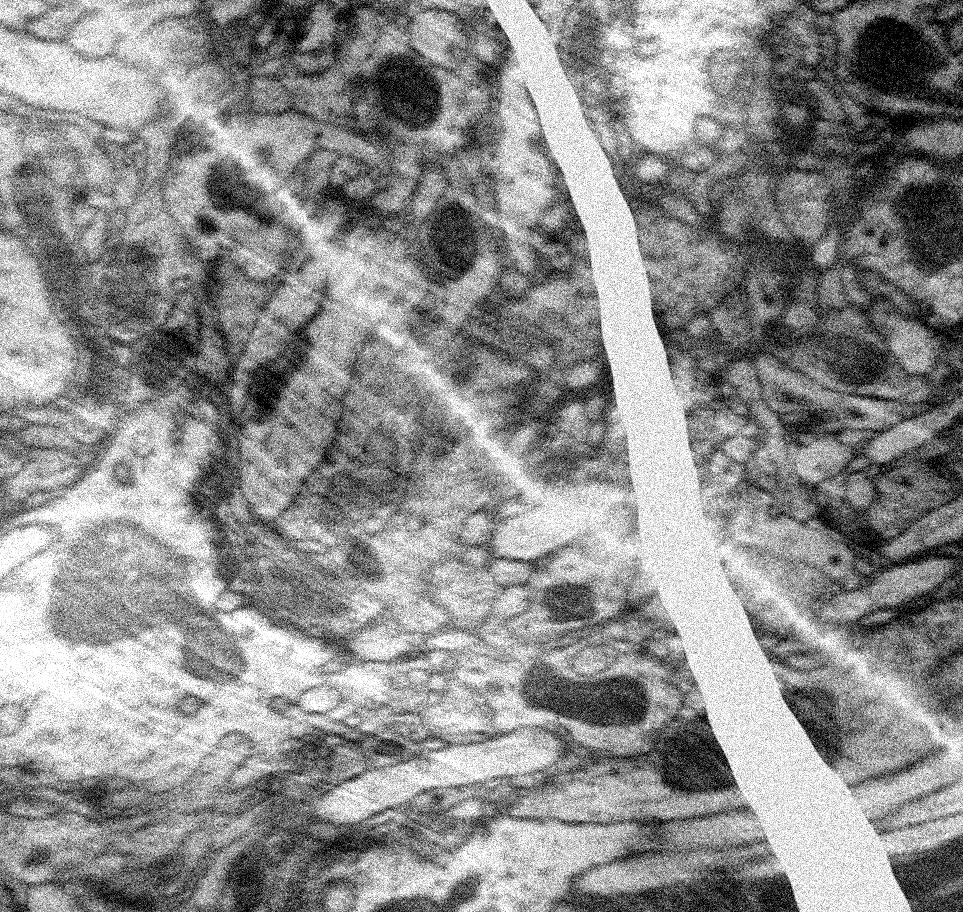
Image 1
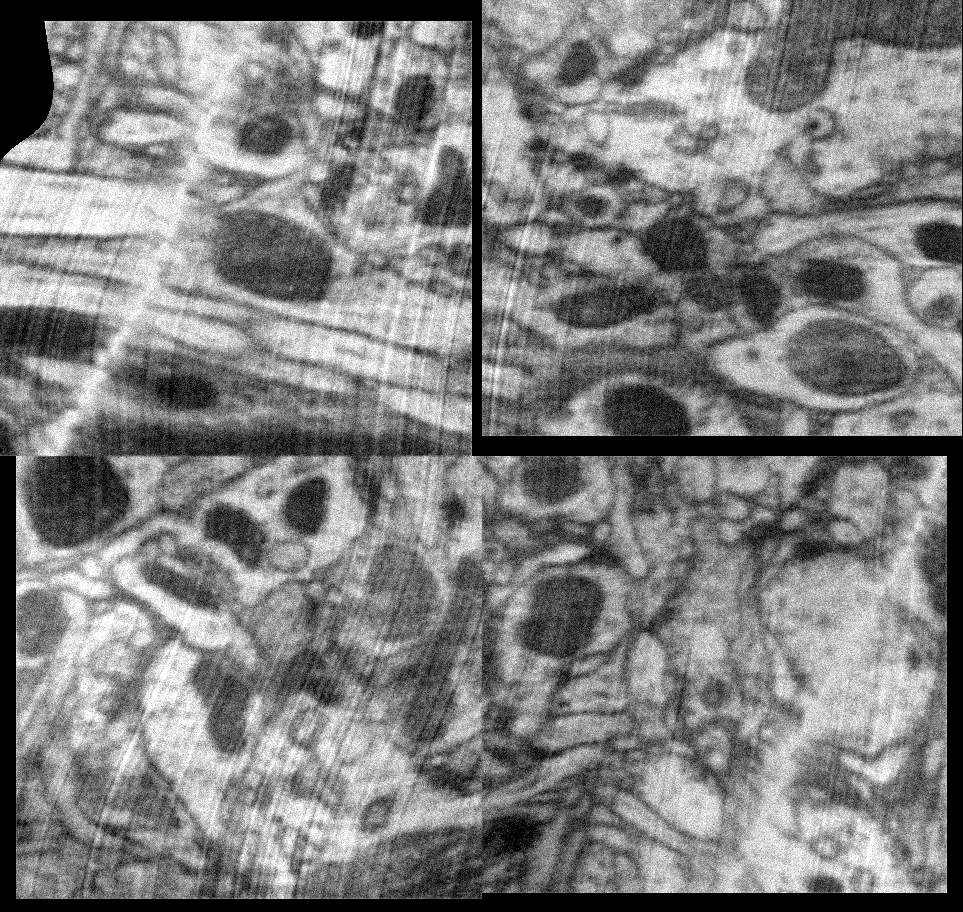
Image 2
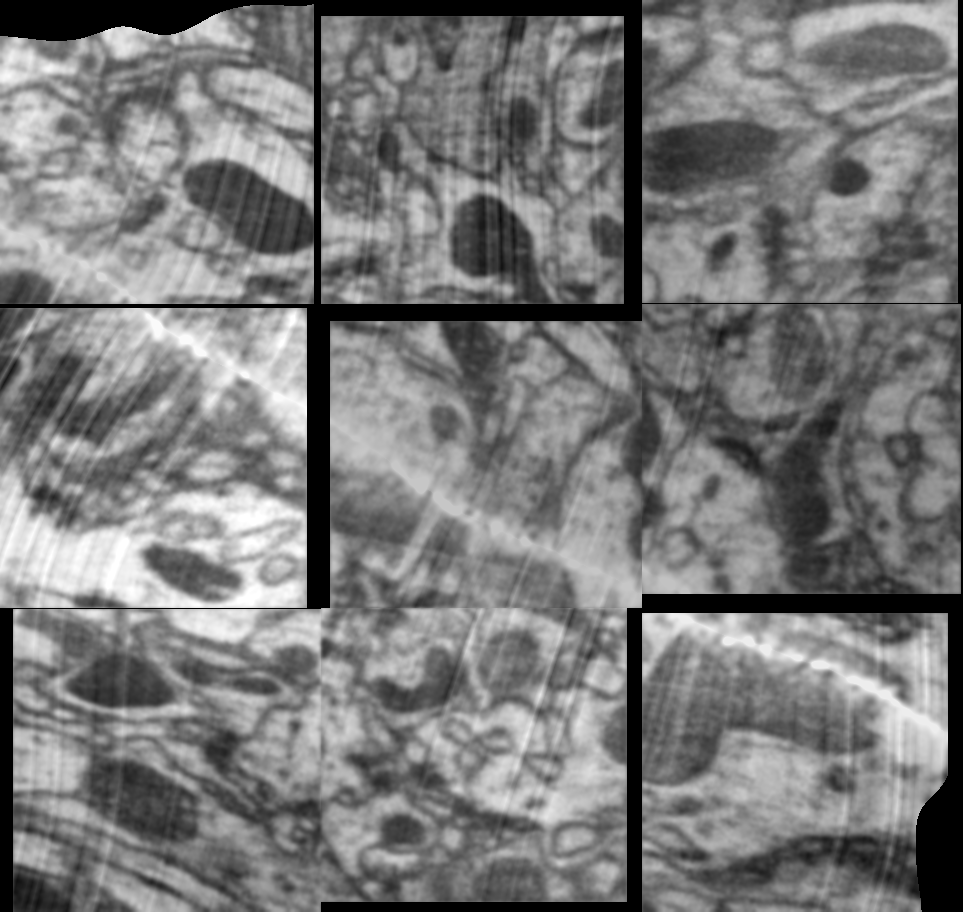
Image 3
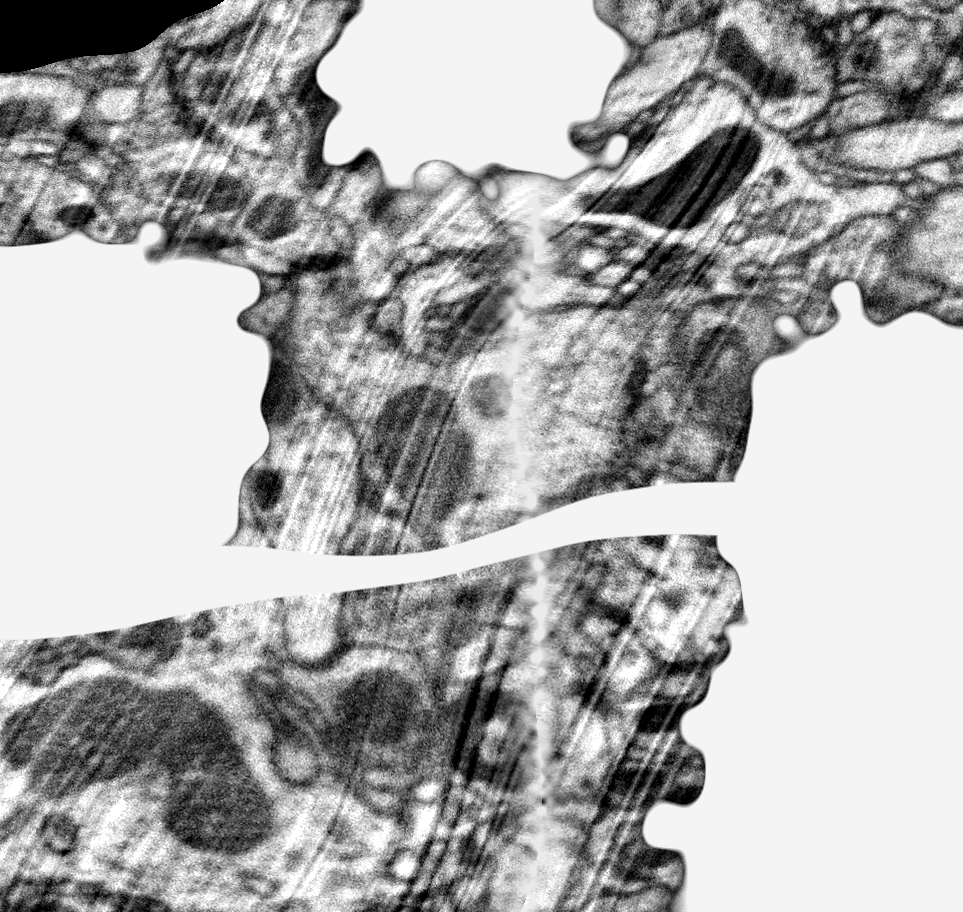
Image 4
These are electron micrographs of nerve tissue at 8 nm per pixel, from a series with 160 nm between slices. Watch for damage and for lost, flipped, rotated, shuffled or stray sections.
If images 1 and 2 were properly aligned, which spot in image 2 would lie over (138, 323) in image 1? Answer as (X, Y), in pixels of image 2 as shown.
(389, 634)

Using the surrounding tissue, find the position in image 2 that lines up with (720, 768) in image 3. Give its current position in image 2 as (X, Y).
(847, 82)

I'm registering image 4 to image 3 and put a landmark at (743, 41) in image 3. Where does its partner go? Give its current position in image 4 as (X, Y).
(141, 101)

